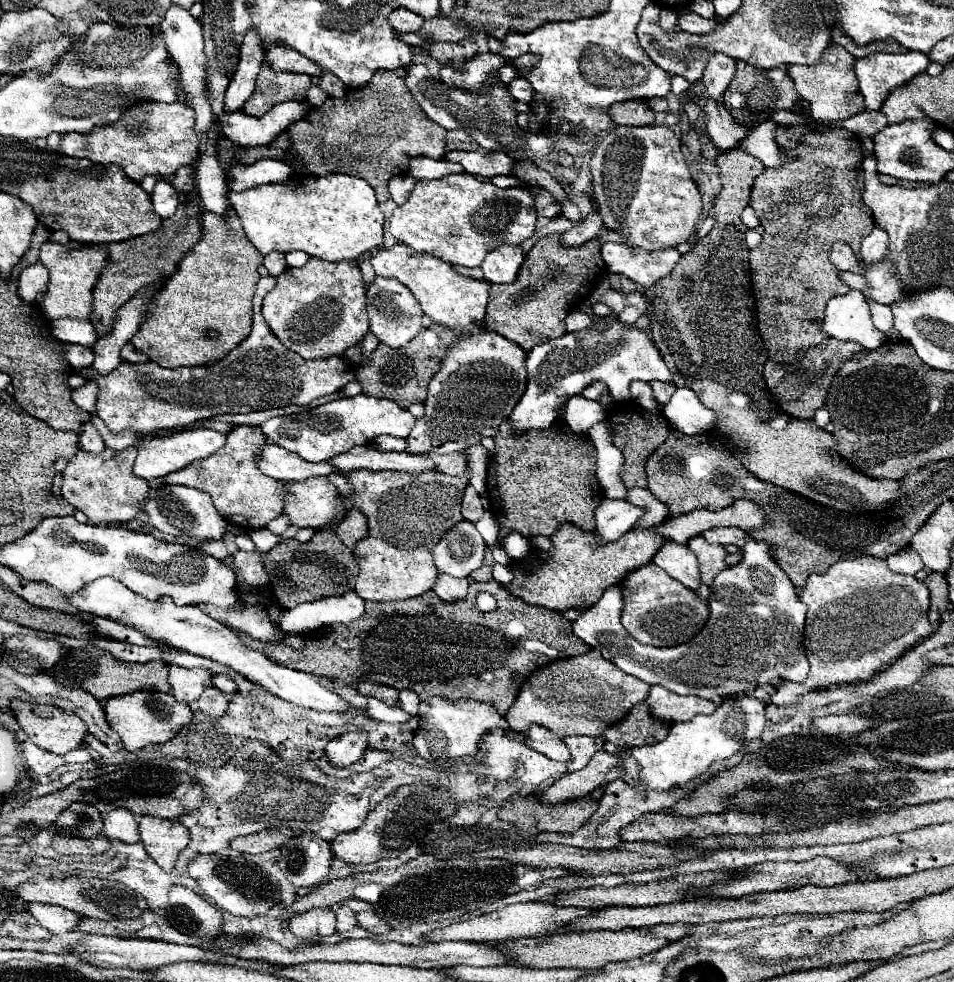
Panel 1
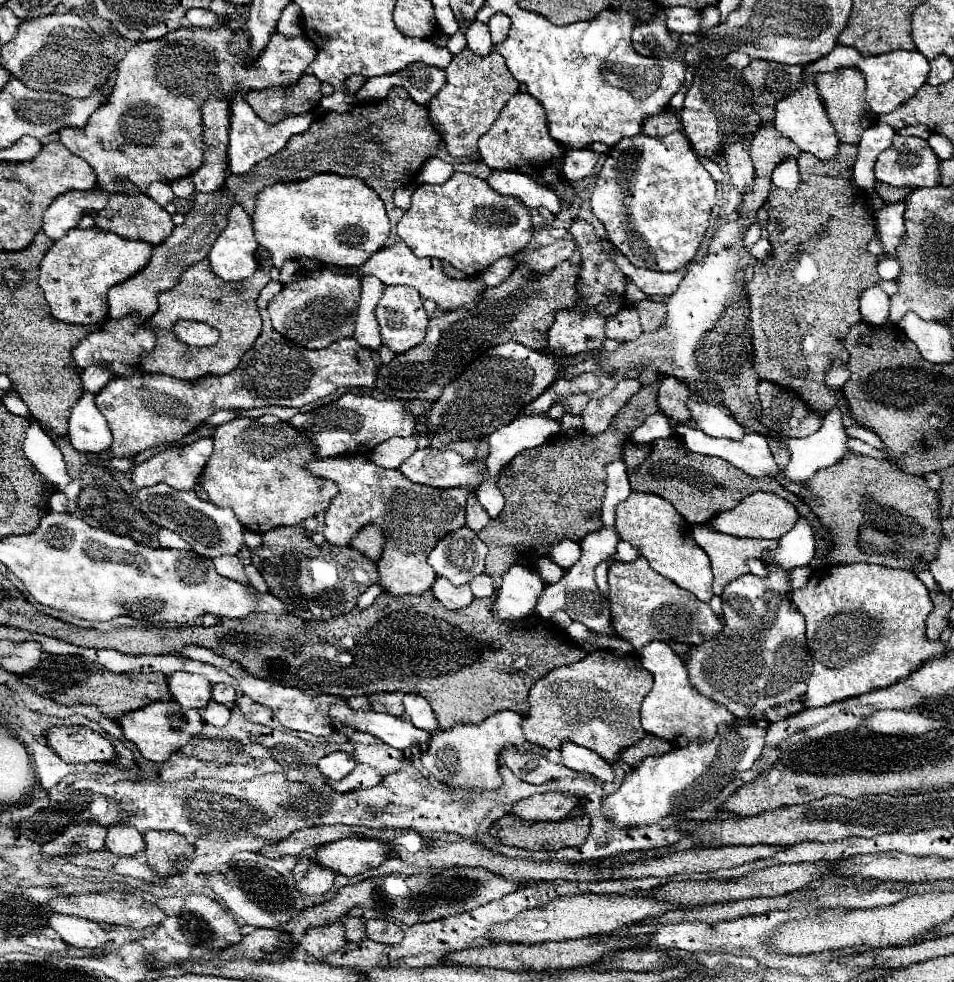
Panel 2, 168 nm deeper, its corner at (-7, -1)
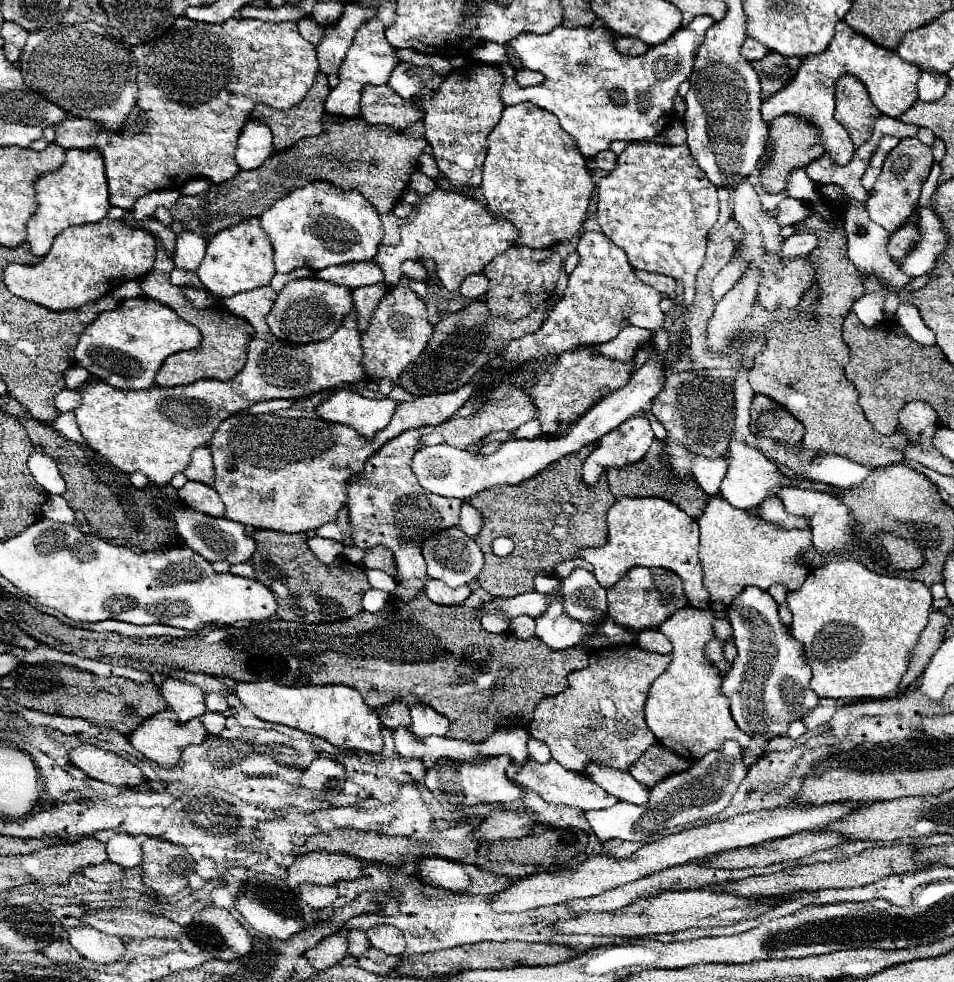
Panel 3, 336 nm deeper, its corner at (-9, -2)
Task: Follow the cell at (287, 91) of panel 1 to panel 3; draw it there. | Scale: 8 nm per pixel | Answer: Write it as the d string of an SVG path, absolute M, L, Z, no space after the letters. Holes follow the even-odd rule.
M323 72L317 74L309 94L303 98L301 104L289 108L289 110L275 110L271 106L255 106L253 118L265 122L273 132L275 148L281 152L285 148L291 148L299 138L305 136L317 136L323 132L321 120L323 120L323 104L329 94L327 76Z

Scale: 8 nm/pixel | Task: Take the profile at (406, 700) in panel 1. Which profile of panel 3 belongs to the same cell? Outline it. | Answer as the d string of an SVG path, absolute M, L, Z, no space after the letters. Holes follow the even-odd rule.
M413 704L411 706L411 726L409 730L419 736L419 738L425 738L425 736L447 736L447 730L449 730L449 720L435 712L431 706L425 706L425 704Z

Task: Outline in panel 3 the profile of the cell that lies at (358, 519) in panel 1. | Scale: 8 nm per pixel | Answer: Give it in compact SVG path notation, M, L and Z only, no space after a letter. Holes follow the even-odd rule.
M373 546L365 550L365 558L363 558L363 566L365 568L375 568L375 570L383 570L389 576L395 576L395 560L389 548L385 546Z

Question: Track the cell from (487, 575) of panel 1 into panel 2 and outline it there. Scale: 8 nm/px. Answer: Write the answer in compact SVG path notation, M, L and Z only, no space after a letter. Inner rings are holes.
M657 371L657 379L651 385L641 385L639 393L635 393L627 405L615 413L613 425L609 425L601 435L591 437L585 431L579 431L575 437L555 435L541 447L525 449L509 463L507 475L497 483L505 497L505 509L477 533L489 547L485 573L495 581L495 589L501 587L501 577L509 567L523 563L523 553L549 557L555 543L563 539L581 543L585 535L603 527L599 509L607 487L605 467L621 459L627 433L659 411L655 405L659 383L661 371Z

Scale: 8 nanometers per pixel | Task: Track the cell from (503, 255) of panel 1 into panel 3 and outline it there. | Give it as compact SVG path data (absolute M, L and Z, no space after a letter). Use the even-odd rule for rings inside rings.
M473 274L473 276L465 278L459 292L461 292L461 296L475 300L475 298L481 298L487 288L489 288L489 280L483 274Z

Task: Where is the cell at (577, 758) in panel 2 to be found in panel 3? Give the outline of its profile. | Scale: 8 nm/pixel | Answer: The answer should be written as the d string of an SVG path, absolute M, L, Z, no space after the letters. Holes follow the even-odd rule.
M593 762L589 764L589 768L585 768L585 776L589 776L589 780L593 780L619 800L627 800L633 804L647 802L647 786L641 786L629 772L613 770L609 766L597 766Z

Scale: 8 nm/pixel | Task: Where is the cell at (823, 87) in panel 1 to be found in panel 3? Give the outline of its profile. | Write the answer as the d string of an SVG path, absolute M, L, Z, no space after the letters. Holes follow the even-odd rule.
M841 76L835 82L835 100L835 120L845 126L855 148L863 146L873 134L875 120L881 116L871 104L867 88L855 76Z

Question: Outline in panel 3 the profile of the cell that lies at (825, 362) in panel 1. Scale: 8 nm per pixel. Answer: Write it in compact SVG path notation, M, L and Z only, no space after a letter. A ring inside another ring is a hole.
M757 394L751 406L751 430L757 436L785 440L787 444L799 444L805 436L801 422L793 418L781 404L773 402L765 394Z

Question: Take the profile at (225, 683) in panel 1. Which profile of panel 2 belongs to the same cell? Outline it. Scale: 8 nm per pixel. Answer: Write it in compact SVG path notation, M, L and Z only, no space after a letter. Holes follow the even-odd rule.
M217 683L217 685L213 685L213 701L217 701L217 703L221 703L221 705L227 705L227 707L231 707L233 703L235 703L235 689L231 687L231 685L225 685L225 683Z

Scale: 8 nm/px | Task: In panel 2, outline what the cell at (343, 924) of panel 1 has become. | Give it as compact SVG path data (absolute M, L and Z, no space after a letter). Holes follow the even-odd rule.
M347 915L347 917L343 917L343 925L345 925L345 937L347 937L347 941L359 943L359 941L365 939L365 923L361 919Z

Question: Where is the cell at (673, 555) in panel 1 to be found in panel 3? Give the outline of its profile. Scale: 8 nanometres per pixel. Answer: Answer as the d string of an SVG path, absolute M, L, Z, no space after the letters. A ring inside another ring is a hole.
M619 498L607 512L609 540L601 548L579 550L579 558L593 564L593 574L603 588L613 586L629 568L667 568L683 580L685 596L695 608L709 608L709 592L703 584L699 560L699 526L697 520L661 498Z

